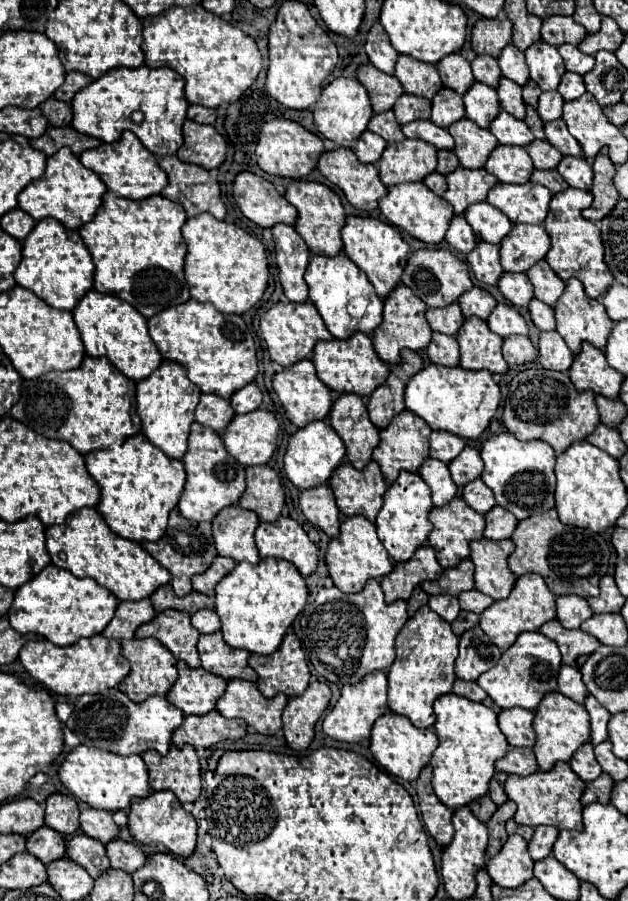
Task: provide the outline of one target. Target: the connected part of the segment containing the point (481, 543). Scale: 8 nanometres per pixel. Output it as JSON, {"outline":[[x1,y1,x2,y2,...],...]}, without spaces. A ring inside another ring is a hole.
{"outline":[[489,538,473,540,471,548,471,562,475,564,475,588,493,600,503,600,509,596,515,578,507,568,507,558,515,550,511,540,493,542]]}

